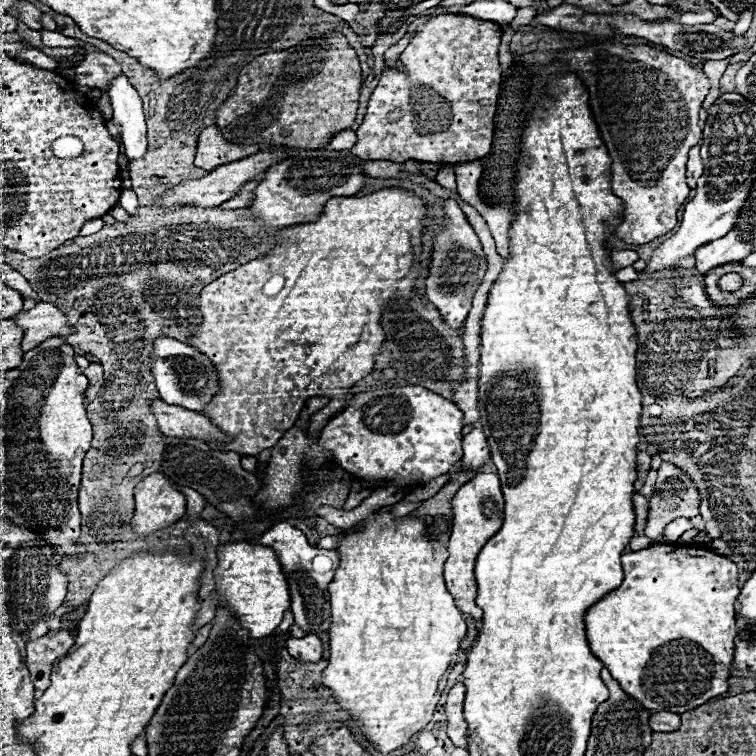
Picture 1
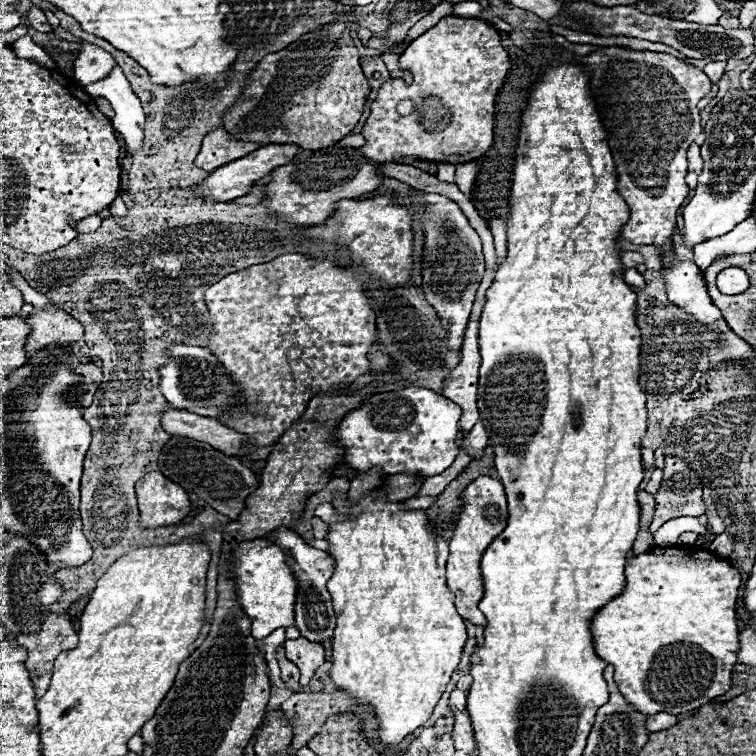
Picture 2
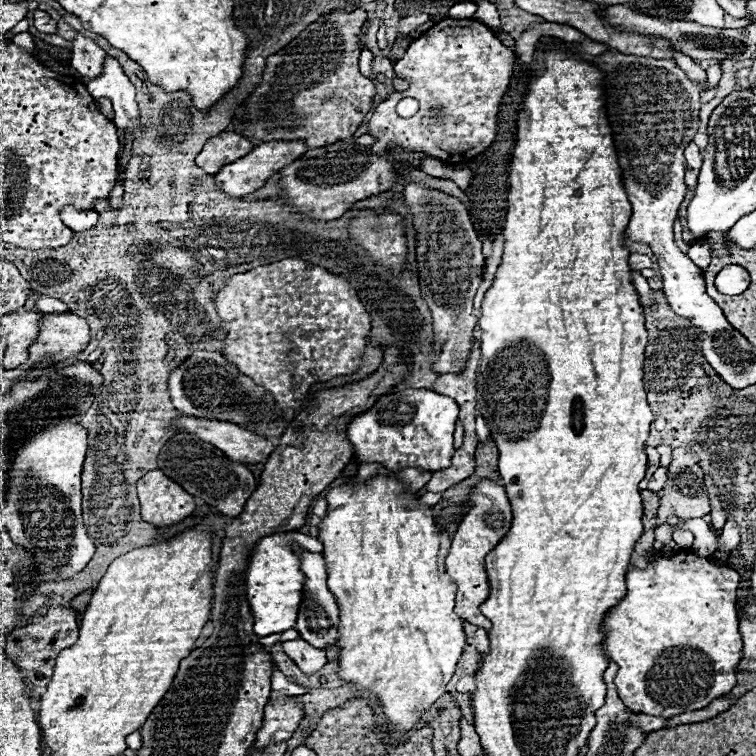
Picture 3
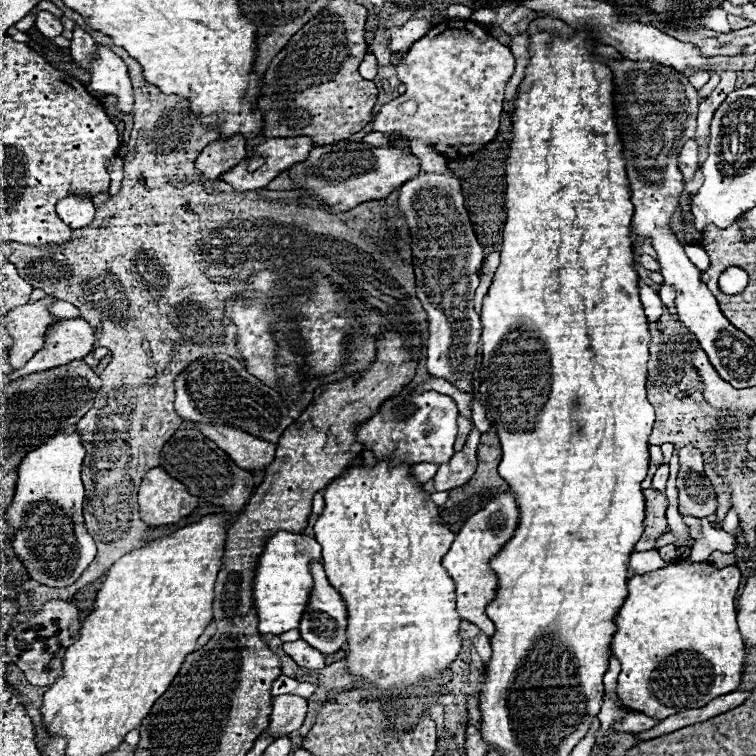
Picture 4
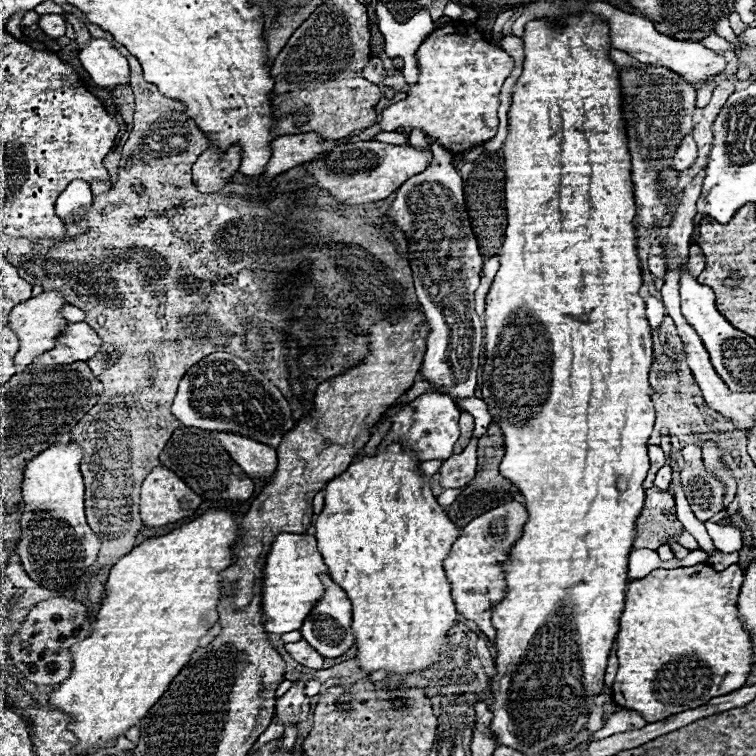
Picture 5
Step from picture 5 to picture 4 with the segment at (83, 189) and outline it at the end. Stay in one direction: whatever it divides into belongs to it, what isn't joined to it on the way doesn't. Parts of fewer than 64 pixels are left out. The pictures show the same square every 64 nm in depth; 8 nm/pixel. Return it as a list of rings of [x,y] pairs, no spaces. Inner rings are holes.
[[[70,194],[68,198],[62,198],[56,204],[56,210],[62,222],[70,228],[84,228],[88,226],[88,222],[94,220],[94,204],[88,196]]]

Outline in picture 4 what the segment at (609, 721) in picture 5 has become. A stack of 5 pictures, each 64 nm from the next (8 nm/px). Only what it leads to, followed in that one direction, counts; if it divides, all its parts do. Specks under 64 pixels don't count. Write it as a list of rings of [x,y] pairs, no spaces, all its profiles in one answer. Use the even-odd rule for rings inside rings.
[[[628,712],[624,718],[620,718],[620,722],[616,722],[616,726],[612,726],[612,730],[624,730],[624,732],[642,732],[648,730],[652,726],[656,726],[658,720],[648,718],[640,712]]]

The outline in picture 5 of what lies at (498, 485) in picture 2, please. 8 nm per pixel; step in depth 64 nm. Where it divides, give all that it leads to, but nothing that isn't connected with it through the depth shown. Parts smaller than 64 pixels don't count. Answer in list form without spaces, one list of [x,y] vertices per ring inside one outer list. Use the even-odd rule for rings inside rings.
[[[508,502],[474,518],[462,530],[460,538],[452,546],[450,556],[444,560],[444,568],[452,584],[452,598],[456,602],[456,610],[464,618],[476,622],[490,642],[496,640],[496,628],[490,624],[492,606],[504,600],[504,594],[508,590],[504,582],[504,572],[500,570],[500,562],[508,560],[508,550],[518,542],[524,524],[528,522],[526,518],[528,512],[520,502]]]

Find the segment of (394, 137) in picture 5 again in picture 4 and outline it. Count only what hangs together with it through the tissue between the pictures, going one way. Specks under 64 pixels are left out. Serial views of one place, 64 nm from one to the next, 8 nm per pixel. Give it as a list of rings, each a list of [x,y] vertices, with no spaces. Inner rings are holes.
[[[372,132],[372,134],[368,134],[362,142],[372,144],[372,146],[386,146],[386,144],[392,144],[392,142],[394,142],[394,136],[388,136],[388,134],[384,134],[384,132]]]

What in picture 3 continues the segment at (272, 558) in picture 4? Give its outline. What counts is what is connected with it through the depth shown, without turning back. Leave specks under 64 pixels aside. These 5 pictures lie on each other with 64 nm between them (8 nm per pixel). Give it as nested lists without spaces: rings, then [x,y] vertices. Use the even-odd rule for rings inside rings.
[[[278,532],[274,536],[262,538],[256,544],[254,554],[250,556],[246,572],[246,598],[254,614],[254,632],[260,638],[268,634],[280,634],[296,626],[298,608],[302,602],[302,588],[306,582],[306,576],[300,570],[300,558],[296,554],[298,546],[308,552],[322,552],[322,544],[316,538],[310,538],[302,532]]]

